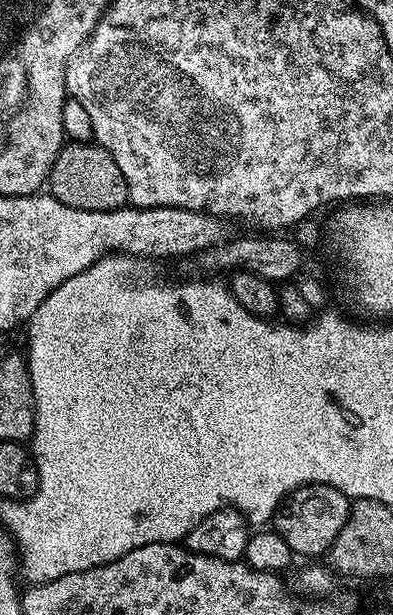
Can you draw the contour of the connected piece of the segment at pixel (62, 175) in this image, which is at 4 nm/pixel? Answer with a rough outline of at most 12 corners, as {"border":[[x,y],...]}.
{"border":[[92,140],[66,143],[47,189],[79,211],[123,209],[119,163]]}

